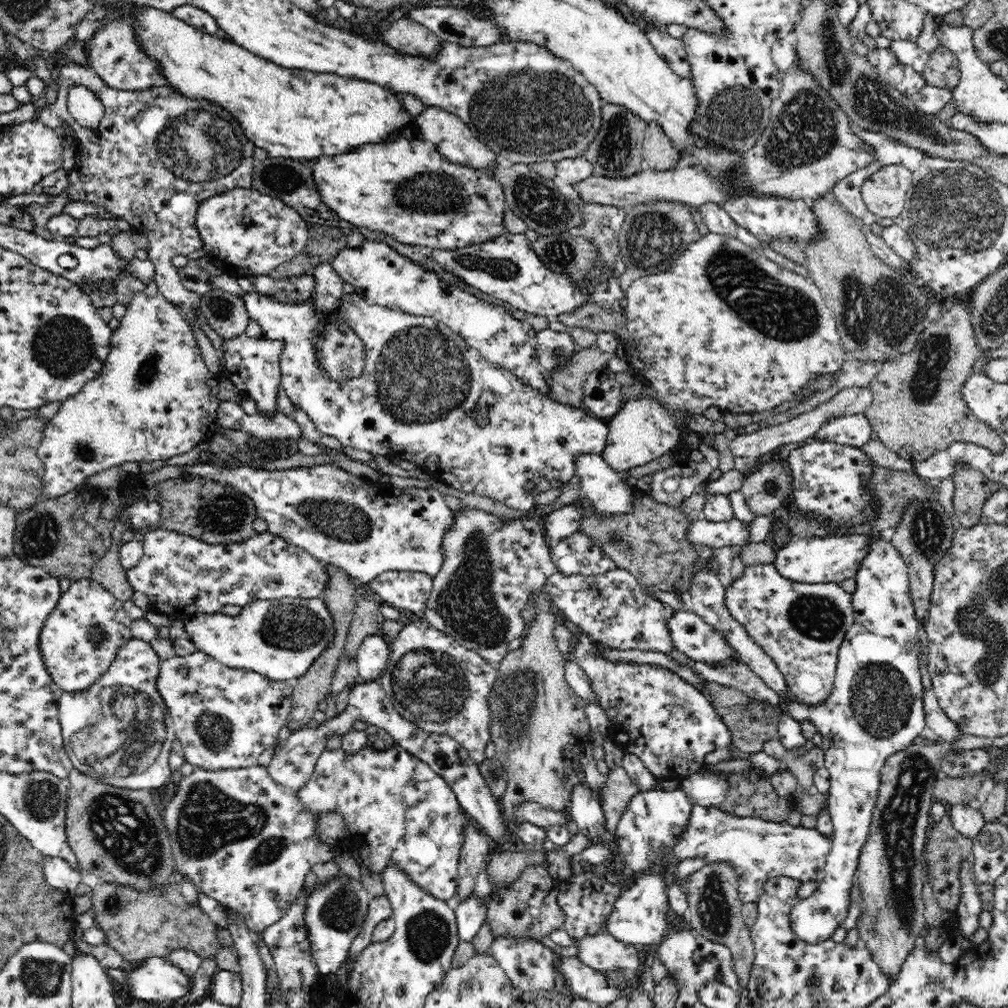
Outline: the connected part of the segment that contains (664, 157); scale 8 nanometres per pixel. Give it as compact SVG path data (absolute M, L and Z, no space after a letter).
M647 125L642 149L646 168L663 171L677 167L679 154L658 125Z

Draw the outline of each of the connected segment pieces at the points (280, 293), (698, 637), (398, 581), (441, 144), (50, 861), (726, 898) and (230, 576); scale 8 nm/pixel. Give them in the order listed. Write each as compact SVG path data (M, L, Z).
M307 274L281 280L274 280L267 275L238 279L242 291L283 302L283 305L304 305L313 298L316 282L317 278Z
M690 609L675 611L667 625L675 648L694 662L718 666L726 660L738 658L718 631Z
M388 570L367 584L380 595L383 604L418 615L423 613L433 586L429 574L398 570Z
M425 107L425 109L415 117L414 131L426 141L433 142L437 150L450 162L457 165L464 165L472 169L480 169L487 166L497 165L496 153L486 144L482 144L473 135L468 125L458 116L446 112L438 107Z
M50 856L43 858L45 881L62 892L70 892L74 896L74 890L82 882L81 873L80 870L75 872L74 867L62 858Z
M705 865L700 870L685 876L683 886L688 903L687 924L694 933L706 937L706 940L730 947L732 963L735 966L734 974L738 976L738 984L746 987L755 958L755 948L749 927L741 913L744 902L739 897L735 874L730 865Z
M153 527L144 531L143 555L140 562L138 562L134 568L125 570L125 573L128 582L132 585L132 588L135 591L144 593L150 601L154 602L154 606L156 606L156 610L158 610L158 612L170 616L177 612L194 615L196 613L212 614L218 612L222 606L246 606L246 604L251 602L252 599L280 600L281 598L318 598L319 596L323 596L329 584L330 574L325 568L326 565L321 563L317 558L314 558L314 556L306 552L304 549L291 545L282 537L274 536L274 534L270 532L255 533L252 538L242 541L241 543L234 543L230 545L209 545L208 543L202 542L200 539L194 537L180 535L174 531L169 531L160 527Z

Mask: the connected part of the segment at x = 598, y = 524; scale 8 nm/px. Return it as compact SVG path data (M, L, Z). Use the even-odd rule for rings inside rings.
M632 493L630 502L632 510L626 512L626 514L599 516L594 502L591 502L587 496L581 494L571 503L572 507L580 509L580 513L582 513L579 519L578 531L582 532L583 536L590 537L590 540L594 541L594 544L598 545L598 548L606 553L606 556L610 557L614 564L631 572L638 579L642 588L654 589L659 592L676 588L680 592L680 590L688 590L690 578L692 578L694 572L698 574L702 570L707 570L707 572L718 574L720 563L708 562L708 564L700 564L700 562L696 562L698 554L694 550L694 543L688 539L688 532L690 532L693 520L686 515L686 512L682 512L681 508L670 506L668 503L658 502L651 494L636 495Z

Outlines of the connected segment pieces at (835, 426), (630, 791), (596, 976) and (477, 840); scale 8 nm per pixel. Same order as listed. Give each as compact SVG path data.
M844 414L828 417L815 431L820 440L862 447L871 444L871 426L865 414Z
M616 770L608 779L604 788L599 791L603 799L602 811L606 814L606 826L613 832L616 830L629 800L641 789L624 770Z
M566 956L558 967L566 975L566 981L571 984L574 992L582 996L582 1000L598 1002L601 1005L620 998L624 991L629 992L638 987L638 981L635 981L624 989L618 989L608 984L607 978L601 972L582 964L578 957Z
M473 822L466 826L464 835L465 845L462 846L457 868L458 886L456 886L454 897L446 901L453 909L460 901L473 894L476 878L478 878L482 864L484 864L484 860L487 860L490 852L490 839L478 831Z

